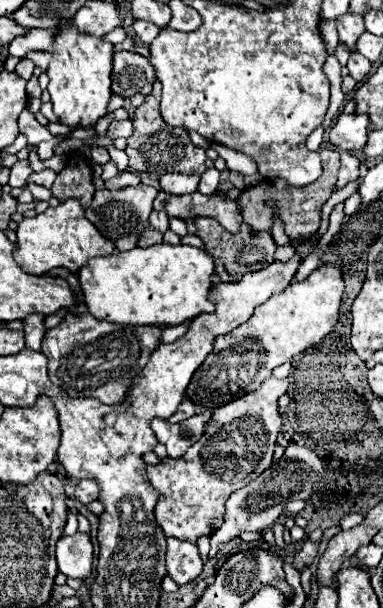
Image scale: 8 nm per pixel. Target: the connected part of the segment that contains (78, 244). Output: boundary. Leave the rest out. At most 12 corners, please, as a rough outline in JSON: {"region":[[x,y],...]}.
{"region":[[78,199],[22,219],[16,263],[30,275],[78,273],[112,241]]}

